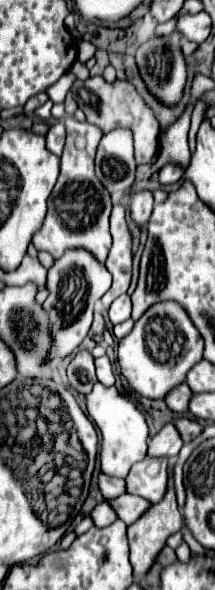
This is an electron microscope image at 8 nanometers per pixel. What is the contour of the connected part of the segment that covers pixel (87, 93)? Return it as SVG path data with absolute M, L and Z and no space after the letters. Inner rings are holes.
M89 77L87 81L75 81L73 87L73 97L79 105L79 109L87 115L87 121L95 127L99 127L103 133L109 133L117 127L125 127L133 131L133 139L135 139L135 161L137 165L149 163L159 149L159 119L157 115L151 111L151 107L145 103L145 99L139 95L139 91L135 89L135 85L131 85L129 81L113 81L107 83L103 77Z

